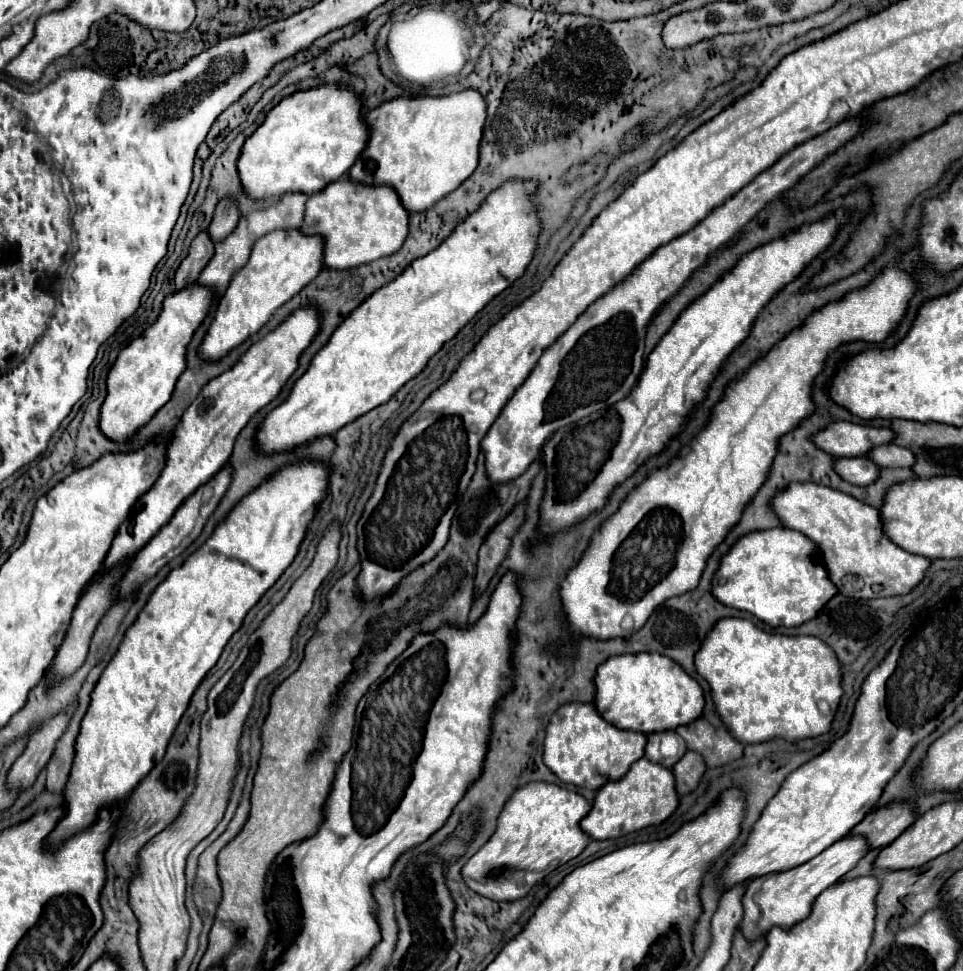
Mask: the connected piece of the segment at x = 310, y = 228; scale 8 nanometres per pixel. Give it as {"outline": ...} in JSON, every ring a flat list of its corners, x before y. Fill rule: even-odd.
{"outline":[[341,178,323,192,309,196,305,218,299,232,323,238,323,266,329,270,347,270,391,256,401,248,407,232,409,212,401,206,399,196,389,186,365,186]]}

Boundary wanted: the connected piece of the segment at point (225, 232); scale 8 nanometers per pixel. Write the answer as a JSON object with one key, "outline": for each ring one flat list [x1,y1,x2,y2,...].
{"outline":[[223,198,217,204,217,210,215,210,215,216,213,216,211,226,207,228,209,238,213,242,223,240,225,236,229,236,229,232,233,232,233,228,237,226,237,222,239,222,239,212,237,212,235,202,231,202,229,198]]}

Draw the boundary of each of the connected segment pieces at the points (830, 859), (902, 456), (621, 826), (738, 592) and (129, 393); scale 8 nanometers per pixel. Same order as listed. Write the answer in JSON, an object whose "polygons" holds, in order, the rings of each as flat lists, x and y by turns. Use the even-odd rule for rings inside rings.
{"polygons":[[[851,834,825,848,817,858,811,858,791,870,773,872,755,878,743,896,745,916,741,920,741,930,745,938,755,940,757,934,767,934,773,926,791,926,793,922,799,922,803,916,811,912,813,900,829,884,835,884,843,874,853,870,869,850,871,850,869,840,863,834,855,834,855,836]],[[881,444,873,448,867,454,869,460,873,460,879,468,897,468,897,466,913,466,913,454,907,448,895,446,895,444]],[[641,758,631,764,629,772,613,782,607,782,595,796,591,812,579,822,581,830,593,840,619,838,633,830,661,824,667,820,679,806,679,796,675,792,675,778,669,768,653,764,647,758]],[[789,528,757,530,739,538,721,558,711,584,713,596,725,606,751,612,769,626,785,628,811,620,817,608,837,592,827,580,827,570,817,546]],[[193,284,163,302,163,310,153,326,149,326,137,340,125,346,107,374,107,396,101,406,99,430,105,438,117,444,127,444,139,428,149,424,155,412,169,402,179,374,185,370,185,346,193,332,207,316,213,292]]]}

